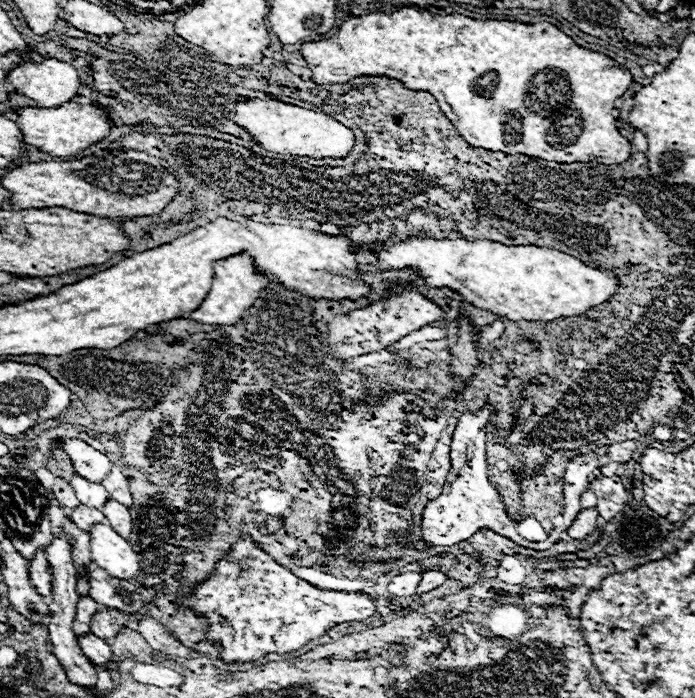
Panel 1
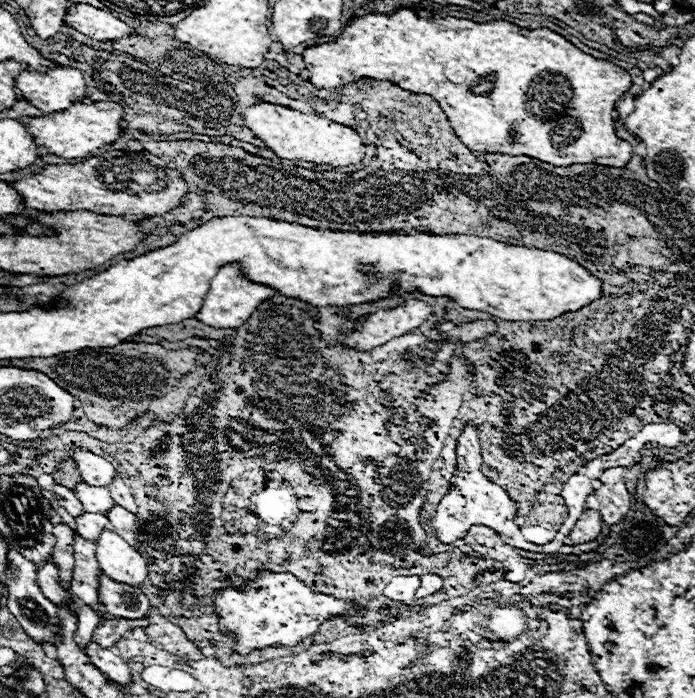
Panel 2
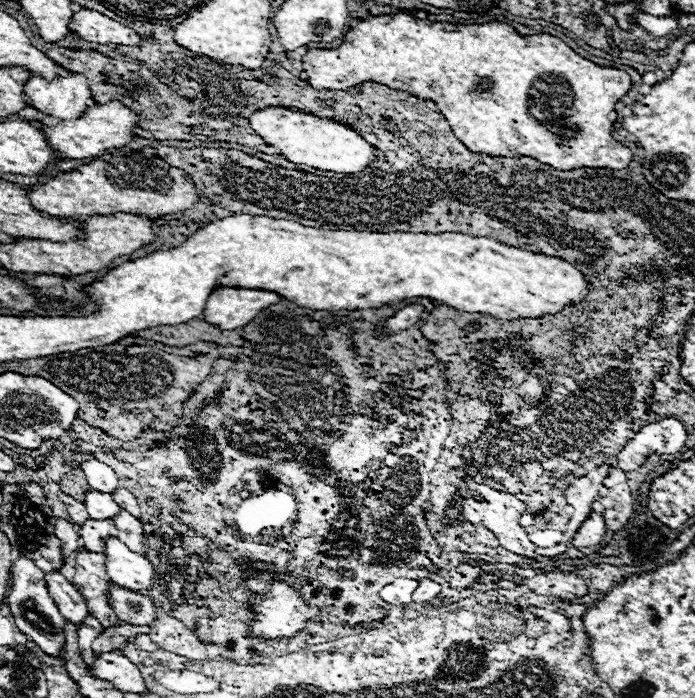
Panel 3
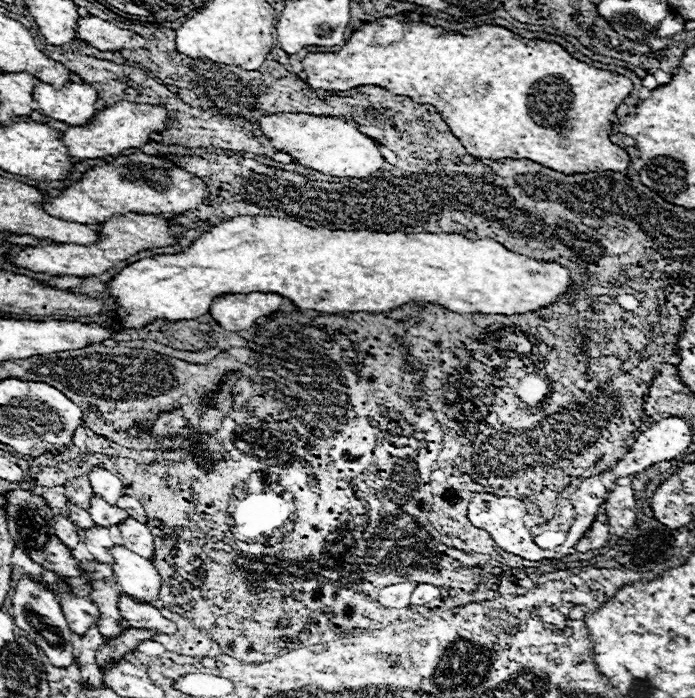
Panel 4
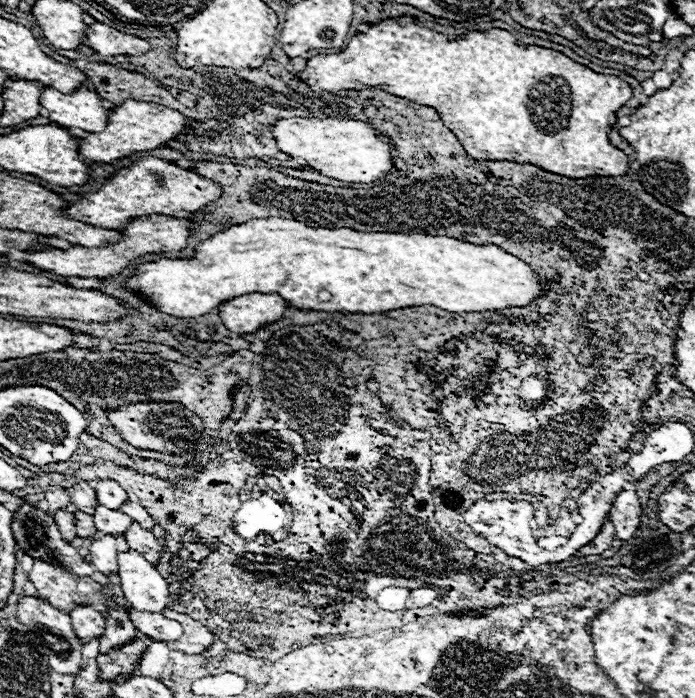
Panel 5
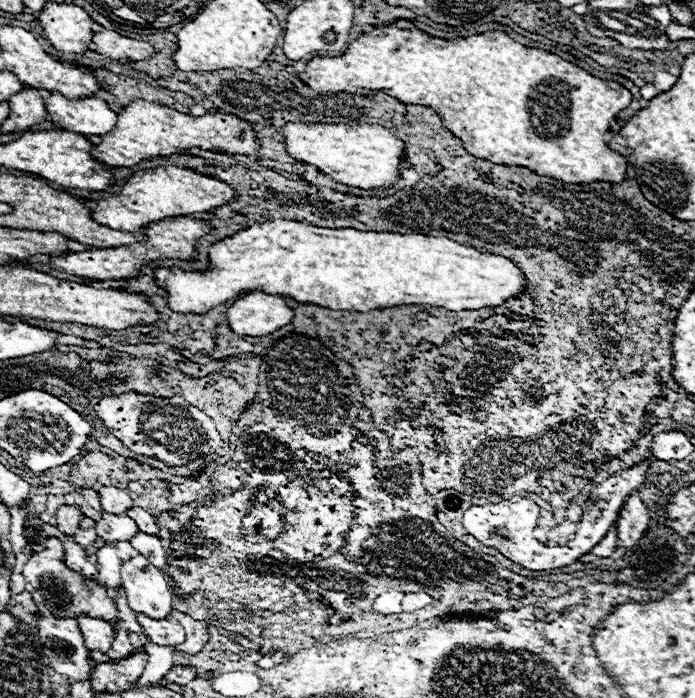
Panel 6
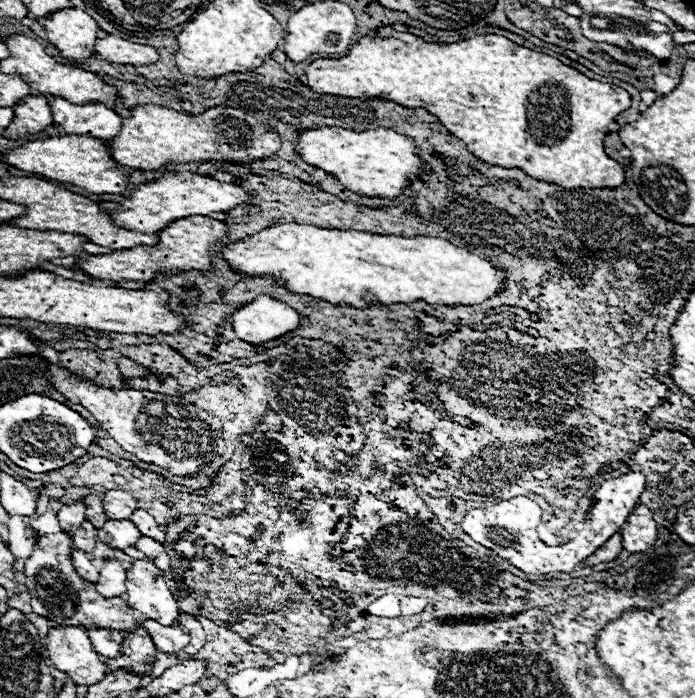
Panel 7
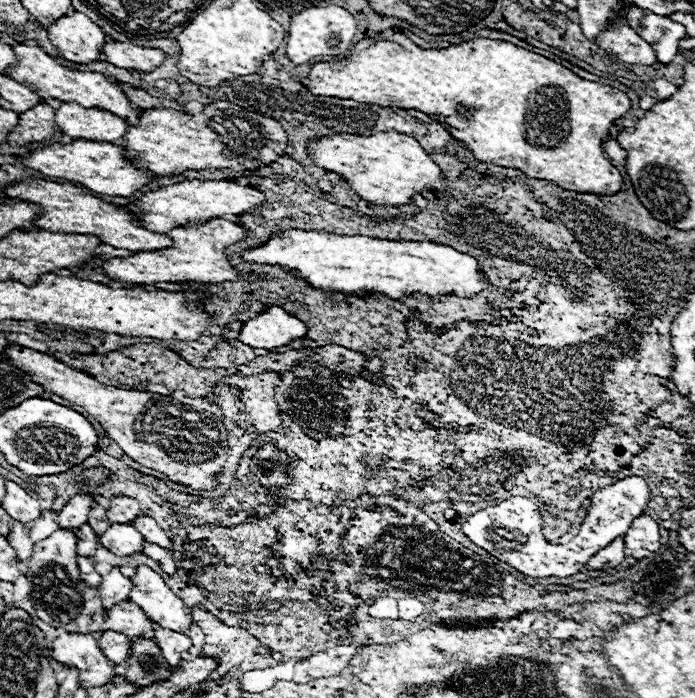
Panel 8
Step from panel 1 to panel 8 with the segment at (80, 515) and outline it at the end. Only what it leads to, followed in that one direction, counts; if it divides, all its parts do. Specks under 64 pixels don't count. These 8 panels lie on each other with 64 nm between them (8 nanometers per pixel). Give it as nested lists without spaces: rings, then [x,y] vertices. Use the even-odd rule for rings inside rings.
[[[114,566],[106,576],[102,576],[98,592],[100,592],[102,604],[106,608],[110,608],[112,604],[128,600],[128,590],[130,588],[132,588],[132,582],[120,572],[118,566]]]

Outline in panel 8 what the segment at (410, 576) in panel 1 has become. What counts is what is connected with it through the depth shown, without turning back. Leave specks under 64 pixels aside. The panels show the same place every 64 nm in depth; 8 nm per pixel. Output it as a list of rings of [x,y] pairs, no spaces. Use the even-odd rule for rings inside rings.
[[[384,596],[374,600],[374,604],[368,608],[370,616],[374,618],[388,618],[388,620],[396,620],[398,618],[398,600]]]

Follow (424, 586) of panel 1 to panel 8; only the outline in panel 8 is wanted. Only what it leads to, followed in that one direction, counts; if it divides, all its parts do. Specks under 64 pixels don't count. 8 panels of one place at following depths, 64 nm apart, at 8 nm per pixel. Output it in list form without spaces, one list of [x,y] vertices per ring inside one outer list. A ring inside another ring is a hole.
[[[402,598],[398,600],[398,612],[402,620],[412,620],[424,612],[424,604],[414,598]]]

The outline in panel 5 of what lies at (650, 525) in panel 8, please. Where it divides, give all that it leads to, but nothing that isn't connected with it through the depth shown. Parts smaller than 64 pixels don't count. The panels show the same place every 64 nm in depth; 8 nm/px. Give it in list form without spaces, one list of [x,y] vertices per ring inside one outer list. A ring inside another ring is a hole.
[[[622,490],[616,496],[612,510],[608,514],[610,522],[614,524],[616,538],[630,540],[634,530],[640,524],[640,514],[642,514],[642,508],[640,508],[640,502],[636,498],[636,492],[634,490]]]

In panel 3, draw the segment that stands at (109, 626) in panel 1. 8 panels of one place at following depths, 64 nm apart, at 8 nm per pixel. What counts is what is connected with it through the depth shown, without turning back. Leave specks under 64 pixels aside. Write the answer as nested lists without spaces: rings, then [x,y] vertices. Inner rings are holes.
[[[118,624],[110,626],[100,632],[100,636],[94,640],[92,648],[96,652],[110,652],[110,650],[122,650],[126,642],[132,642],[140,632],[150,632],[150,626],[134,626],[134,624]]]

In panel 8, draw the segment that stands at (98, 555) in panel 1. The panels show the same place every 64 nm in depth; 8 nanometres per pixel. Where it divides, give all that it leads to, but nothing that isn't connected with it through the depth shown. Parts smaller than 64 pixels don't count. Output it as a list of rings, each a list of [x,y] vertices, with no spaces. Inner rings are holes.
[[[144,564],[136,568],[128,600],[138,604],[162,628],[184,632],[194,622],[184,602],[166,586],[164,578]]]

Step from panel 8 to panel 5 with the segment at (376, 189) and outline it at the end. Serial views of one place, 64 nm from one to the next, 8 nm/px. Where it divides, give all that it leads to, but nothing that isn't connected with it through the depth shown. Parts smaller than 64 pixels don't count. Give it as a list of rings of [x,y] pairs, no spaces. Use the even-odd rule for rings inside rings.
[[[282,118],[272,126],[276,146],[292,156],[302,158],[316,172],[342,182],[372,182],[380,180],[392,168],[388,142],[374,134],[370,124],[348,118]]]

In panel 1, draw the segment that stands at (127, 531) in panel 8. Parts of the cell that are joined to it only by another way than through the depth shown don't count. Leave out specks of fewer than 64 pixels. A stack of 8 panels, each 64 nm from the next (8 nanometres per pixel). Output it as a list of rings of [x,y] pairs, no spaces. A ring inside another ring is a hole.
[[[80,474],[72,476],[70,478],[70,484],[78,496],[78,500],[82,504],[88,504],[92,508],[102,508],[104,502],[108,500],[108,492],[104,490],[102,484],[96,484],[96,482],[88,482],[86,478],[82,478]]]

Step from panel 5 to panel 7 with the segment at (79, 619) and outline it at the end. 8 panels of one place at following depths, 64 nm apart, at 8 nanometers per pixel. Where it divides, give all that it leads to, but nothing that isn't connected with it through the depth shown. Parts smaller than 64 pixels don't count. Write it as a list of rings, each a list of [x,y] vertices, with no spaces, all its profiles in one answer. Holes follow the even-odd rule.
[[[86,628],[86,632],[92,642],[92,650],[96,650],[98,654],[112,658],[120,650],[120,640],[122,640],[120,632],[110,628]]]

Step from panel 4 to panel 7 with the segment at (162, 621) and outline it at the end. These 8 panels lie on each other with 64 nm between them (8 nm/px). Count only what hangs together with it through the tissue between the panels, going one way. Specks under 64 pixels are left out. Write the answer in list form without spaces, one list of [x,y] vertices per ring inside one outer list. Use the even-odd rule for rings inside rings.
[[[140,618],[140,624],[146,628],[148,636],[152,636],[152,642],[162,652],[174,654],[190,642],[188,634],[178,624],[162,626],[162,624],[156,624],[156,620],[148,620],[148,618]]]

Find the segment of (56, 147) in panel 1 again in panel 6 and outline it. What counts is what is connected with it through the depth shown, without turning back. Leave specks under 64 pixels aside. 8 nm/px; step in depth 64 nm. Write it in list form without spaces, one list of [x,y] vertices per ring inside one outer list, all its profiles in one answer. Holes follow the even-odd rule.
[[[134,100],[122,108],[118,114],[116,126],[100,138],[92,156],[110,166],[136,166],[142,160],[170,154],[188,154],[188,148],[202,150],[222,150],[228,154],[252,154],[258,150],[258,142],[254,140],[252,128],[228,114],[204,114],[202,118],[194,118],[172,110],[168,106],[160,106],[146,100]]]

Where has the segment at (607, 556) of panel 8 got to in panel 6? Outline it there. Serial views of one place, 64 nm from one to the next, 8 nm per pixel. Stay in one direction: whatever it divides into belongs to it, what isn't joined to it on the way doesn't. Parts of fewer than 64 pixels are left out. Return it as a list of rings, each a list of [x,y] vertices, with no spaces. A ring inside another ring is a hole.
[[[616,528],[608,530],[606,536],[596,544],[596,548],[590,550],[588,554],[584,554],[584,556],[580,558],[580,562],[592,562],[592,560],[596,560],[596,558],[610,556],[610,554],[614,552],[614,548],[616,548]]]

